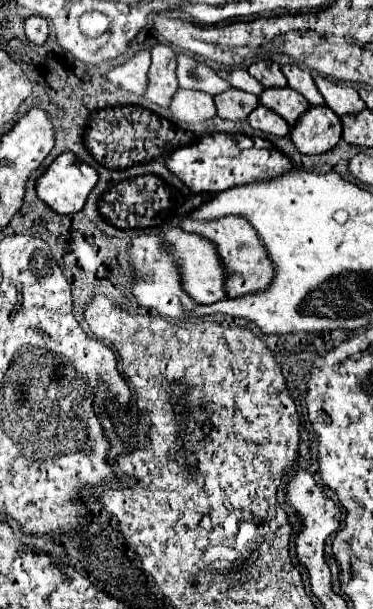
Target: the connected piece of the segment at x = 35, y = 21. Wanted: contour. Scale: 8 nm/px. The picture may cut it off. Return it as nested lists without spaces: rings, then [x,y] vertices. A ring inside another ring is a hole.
[[[29,16],[25,20],[25,34],[33,44],[45,44],[49,36],[49,24],[41,16]]]

